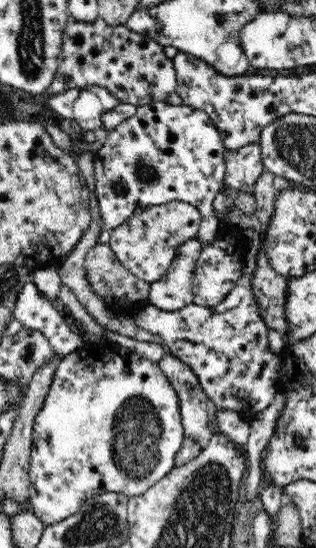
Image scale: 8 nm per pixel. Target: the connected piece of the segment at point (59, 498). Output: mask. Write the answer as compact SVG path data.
M113 341L85 342L57 361L47 396L35 417L29 510L51 526L73 516L95 496L107 492L139 496L175 468L175 453L183 439L179 397L158 363Z

